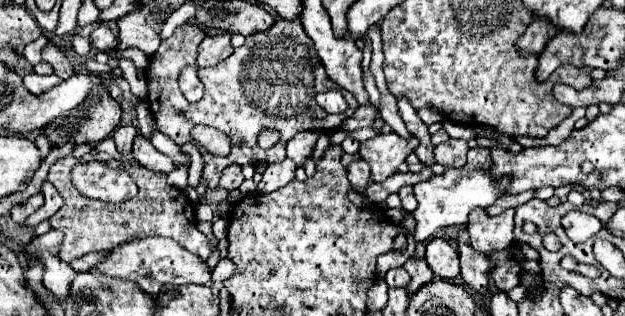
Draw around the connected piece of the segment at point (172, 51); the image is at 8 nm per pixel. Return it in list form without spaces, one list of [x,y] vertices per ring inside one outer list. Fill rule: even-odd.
[[[277,20],[269,30],[251,34],[245,38],[245,44],[241,48],[235,48],[235,52],[219,62],[219,66],[213,68],[199,68],[199,80],[205,84],[205,96],[203,100],[189,104],[185,96],[181,94],[177,86],[177,76],[185,62],[197,60],[197,49],[205,37],[205,33],[193,26],[193,24],[181,24],[171,38],[163,40],[159,50],[153,54],[153,64],[149,64],[149,72],[145,72],[147,84],[149,84],[149,108],[157,122],[157,130],[165,136],[169,136],[177,146],[183,146],[187,142],[195,144],[203,156],[203,174],[201,180],[209,188],[217,188],[221,172],[231,166],[233,162],[239,166],[245,164],[259,164],[267,162],[269,152],[257,146],[259,132],[263,128],[275,130],[281,134],[279,144],[287,144],[297,132],[303,130],[333,130],[339,128],[341,122],[359,108],[357,100],[343,88],[339,88],[335,82],[331,82],[325,74],[325,68],[321,66],[319,58],[313,56],[313,42],[301,28],[299,20]],[[325,90],[339,90],[349,108],[339,114],[323,114],[323,108],[315,102],[315,96]],[[197,124],[213,126],[221,132],[225,132],[231,138],[231,152],[225,158],[211,156],[203,146],[199,146],[191,138],[191,128]]]

